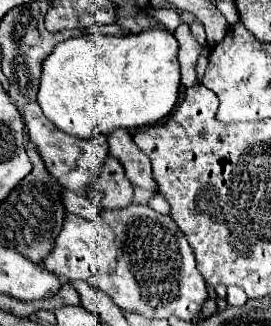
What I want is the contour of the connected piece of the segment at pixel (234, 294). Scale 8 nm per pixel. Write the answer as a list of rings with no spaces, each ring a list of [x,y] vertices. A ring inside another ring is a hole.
[[[232,285],[232,287],[228,287],[228,295],[226,295],[226,301],[228,301],[228,305],[240,307],[240,305],[244,305],[244,303],[248,301],[248,297],[246,297],[246,293],[244,293],[240,287]]]

